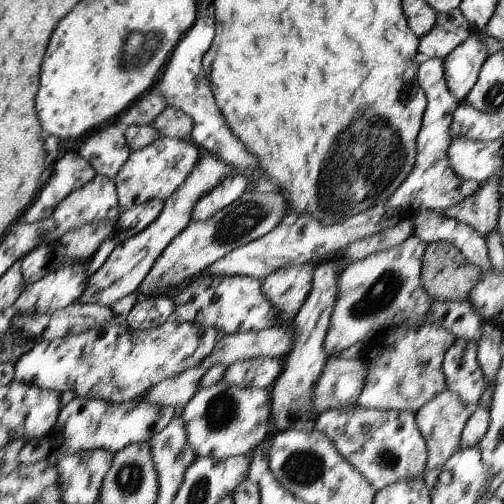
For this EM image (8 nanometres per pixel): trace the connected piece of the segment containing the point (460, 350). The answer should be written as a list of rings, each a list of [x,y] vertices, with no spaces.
[[[456,338],[455,344],[446,352],[443,372],[450,392],[466,406],[478,406],[486,386],[477,360],[477,344]]]

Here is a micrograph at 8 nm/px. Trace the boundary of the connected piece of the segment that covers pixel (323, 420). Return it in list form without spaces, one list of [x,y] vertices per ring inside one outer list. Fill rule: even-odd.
[[[358,404],[339,411],[332,408],[317,414],[315,431],[324,432],[338,446],[343,458],[350,461],[378,492],[398,480],[426,475],[426,438],[420,433],[411,411],[368,410]]]

